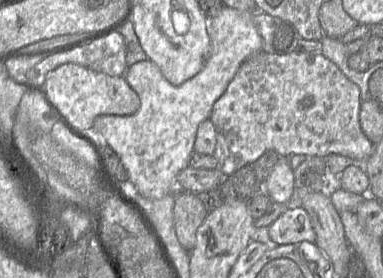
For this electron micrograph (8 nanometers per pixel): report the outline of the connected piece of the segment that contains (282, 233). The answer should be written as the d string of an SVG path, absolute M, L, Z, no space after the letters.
M303 207L290 208L282 213L269 226L269 236L276 244L316 242L310 217Z

